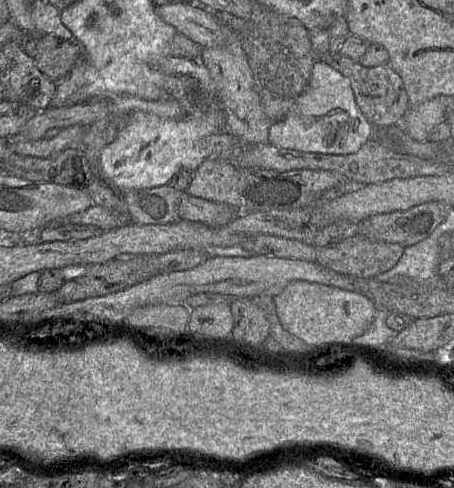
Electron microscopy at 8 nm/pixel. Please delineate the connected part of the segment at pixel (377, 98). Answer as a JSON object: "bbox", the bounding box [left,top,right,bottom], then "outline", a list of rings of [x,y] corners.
{"bbox":[318,53,411,127],"outline":[[[339,53],[319,54],[318,61],[325,62],[349,79],[356,104],[374,127],[393,126],[402,121],[410,109],[411,105],[403,81],[391,68],[389,62],[375,67],[365,67],[360,62],[354,62]]]}

